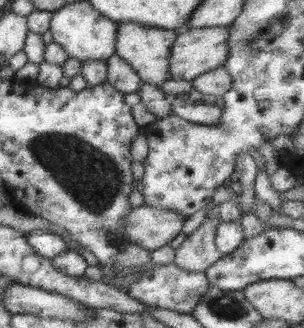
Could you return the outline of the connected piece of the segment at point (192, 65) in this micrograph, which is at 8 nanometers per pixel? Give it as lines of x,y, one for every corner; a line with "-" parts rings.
222,26
185,29
170,46
168,77
192,81
196,76
224,66
228,58
228,33

